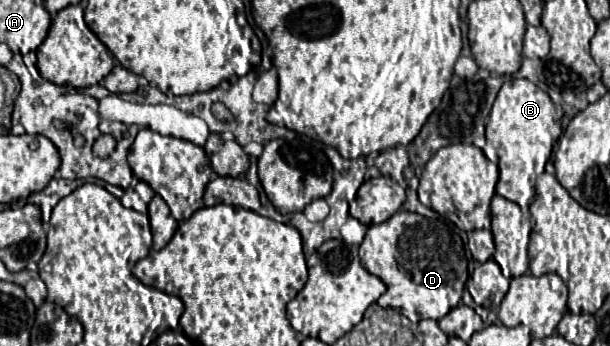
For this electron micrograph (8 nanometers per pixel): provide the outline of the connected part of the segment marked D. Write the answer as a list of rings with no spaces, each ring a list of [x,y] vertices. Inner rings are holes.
[[[406,210],[396,212],[382,224],[368,226],[364,242],[360,244],[360,260],[370,274],[386,284],[386,292],[378,298],[378,304],[382,308],[402,310],[412,324],[418,324],[422,318],[440,320],[446,316],[450,306],[460,302],[468,280],[468,262],[460,236],[450,232],[444,220],[428,220]],[[406,234],[412,234],[414,242],[404,240],[402,236]]]

